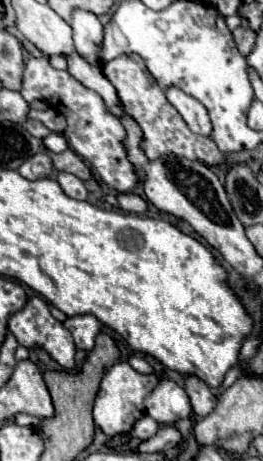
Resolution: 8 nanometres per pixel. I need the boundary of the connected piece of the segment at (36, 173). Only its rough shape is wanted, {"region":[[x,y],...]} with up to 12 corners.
{"region":[[45,153],[29,157],[19,173],[25,179],[51,175],[51,157]]}

